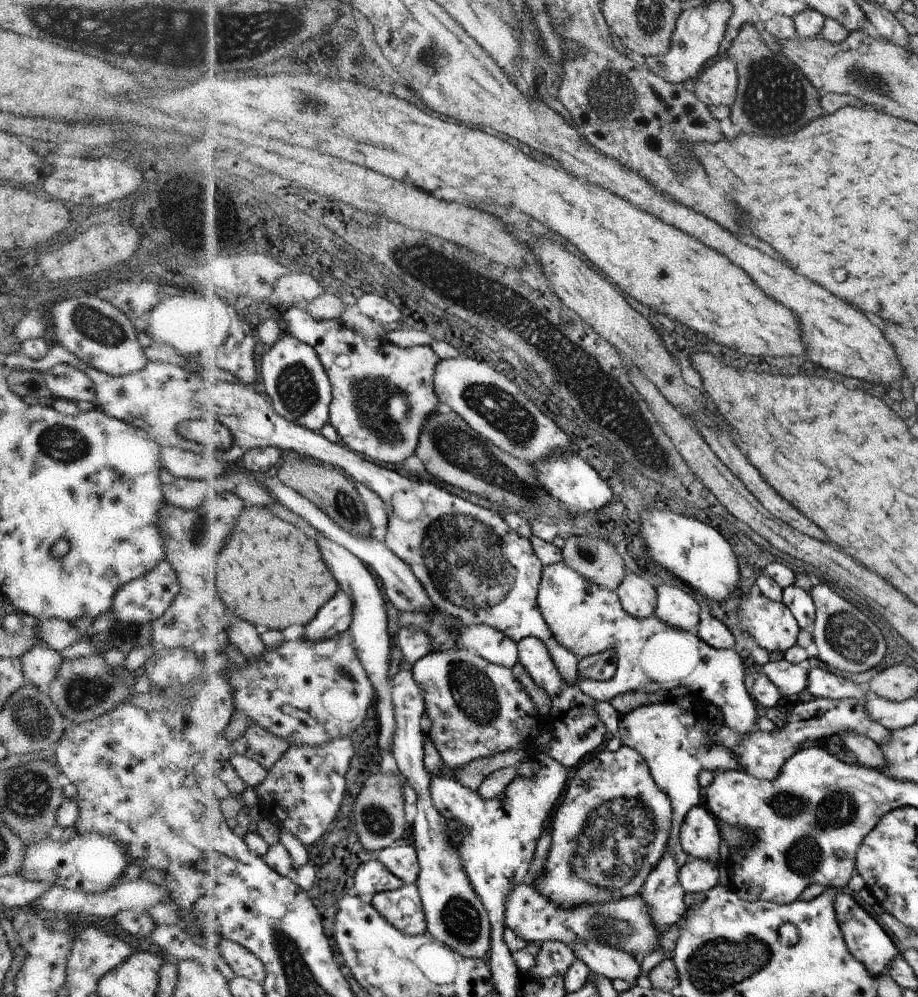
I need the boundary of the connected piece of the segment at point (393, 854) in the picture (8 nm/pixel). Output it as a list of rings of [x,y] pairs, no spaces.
[[[415,845],[391,846],[379,852],[379,859],[405,884],[414,884],[421,875],[419,852]]]

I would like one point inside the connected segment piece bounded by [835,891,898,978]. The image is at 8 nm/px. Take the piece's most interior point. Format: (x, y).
(868, 943)

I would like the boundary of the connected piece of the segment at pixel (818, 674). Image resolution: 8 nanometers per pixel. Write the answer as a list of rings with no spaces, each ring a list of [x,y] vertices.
[[[808,667],[805,689],[814,698],[819,699],[843,699],[846,697],[864,699],[866,694],[864,684],[857,685],[847,678],[836,676],[836,674],[822,670],[819,667]]]

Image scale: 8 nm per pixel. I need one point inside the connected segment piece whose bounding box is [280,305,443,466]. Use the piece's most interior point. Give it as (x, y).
(383, 395)

